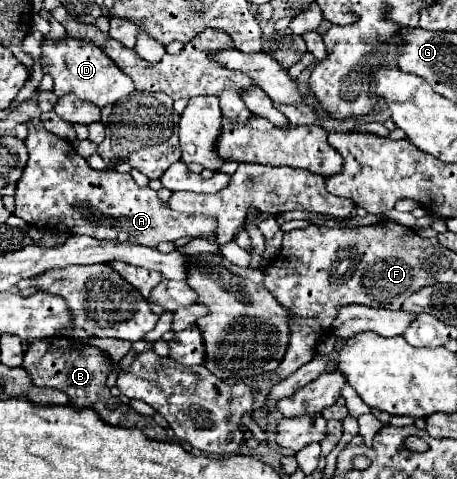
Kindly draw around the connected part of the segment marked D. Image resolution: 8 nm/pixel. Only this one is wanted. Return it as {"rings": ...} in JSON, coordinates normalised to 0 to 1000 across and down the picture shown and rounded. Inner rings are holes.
{"rings":[[[144,77],[131,90],[96,86],[96,111],[92,111],[92,136],[96,152],[109,152],[118,165],[118,194],[136,203],[140,194],[166,194],[175,207],[197,211],[214,223],[232,223],[241,215],[254,215],[280,198],[293,194],[293,173],[280,157],[271,157],[254,132],[232,119],[206,90],[197,86],[171,86],[158,77]]]}

